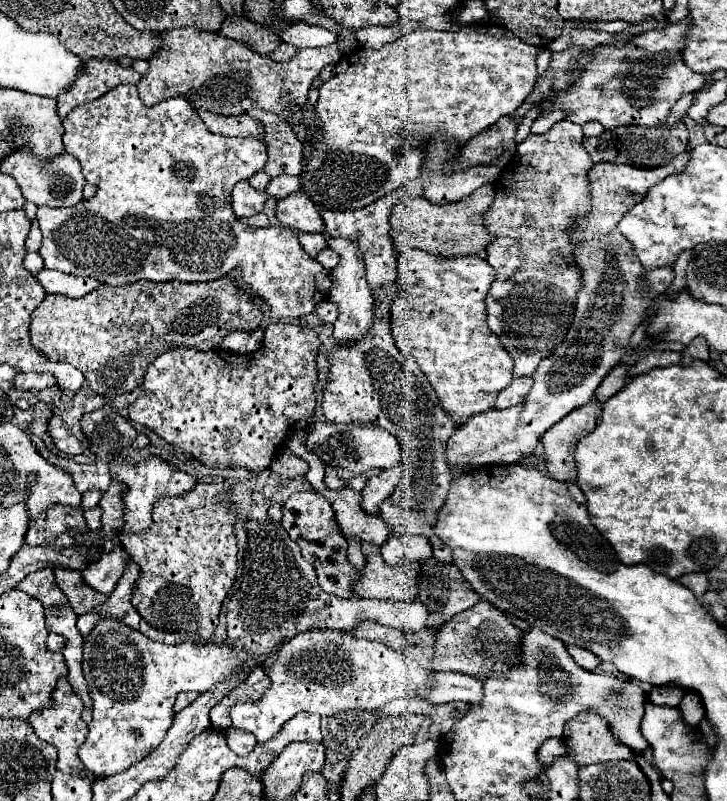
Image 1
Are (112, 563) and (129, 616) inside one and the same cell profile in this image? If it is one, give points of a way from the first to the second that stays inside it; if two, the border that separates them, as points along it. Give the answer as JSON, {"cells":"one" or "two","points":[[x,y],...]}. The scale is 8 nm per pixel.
{"cells":"two","points":[[108,597],[111,595],[111,592],[115,590],[119,578],[121,577],[123,570],[126,568],[126,565],[128,565],[128,563],[132,561]]}

